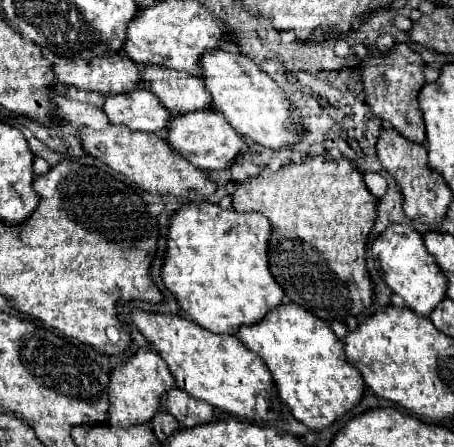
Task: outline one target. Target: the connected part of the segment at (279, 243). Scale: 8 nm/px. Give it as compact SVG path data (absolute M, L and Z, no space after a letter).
M318 154L318 156L306 156L302 160L302 164L286 164L284 168L272 172L268 168L262 168L258 176L254 176L252 180L246 180L246 182L234 182L234 194L230 196L232 198L232 206L234 210L242 210L242 212L260 212L264 214L270 224L272 224L272 230L270 230L270 238L268 238L268 262L270 262L270 274L274 276L274 280L278 282L280 288L284 288L284 294L290 302L310 310L312 314L320 316L322 320L338 320L338 322L344 322L348 316L358 316L364 308L370 306L372 302L372 282L370 282L370 276L368 276L368 270L366 270L366 254L364 254L364 248L366 248L366 238L370 234L370 228L374 224L374 218L376 218L376 198L368 192L364 180L362 180L362 174L358 172L358 168L340 158L340 160L332 160L330 154Z

